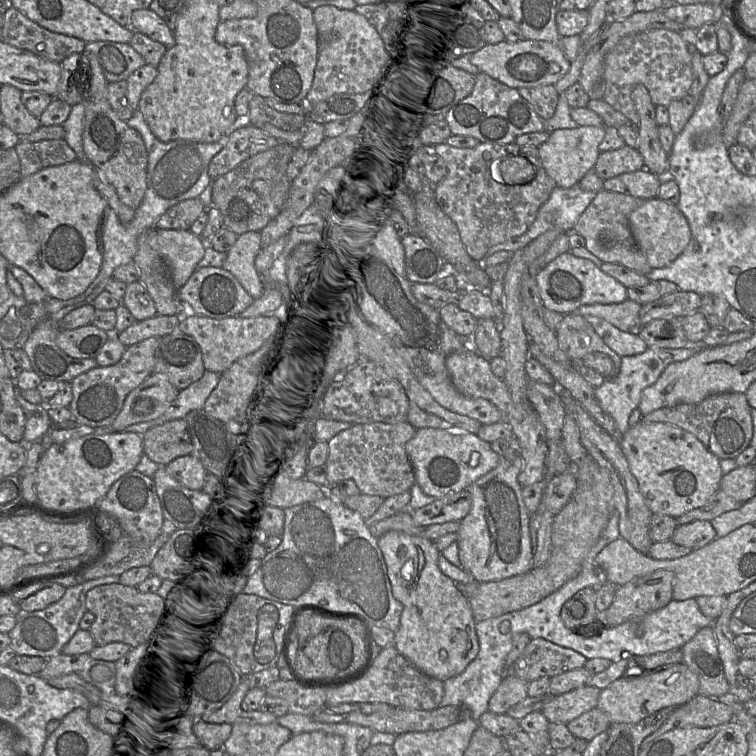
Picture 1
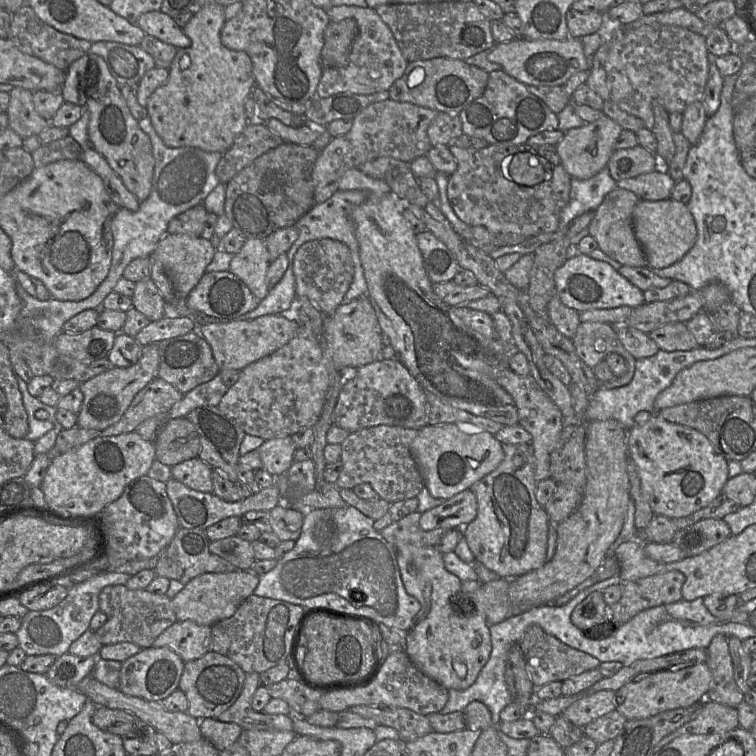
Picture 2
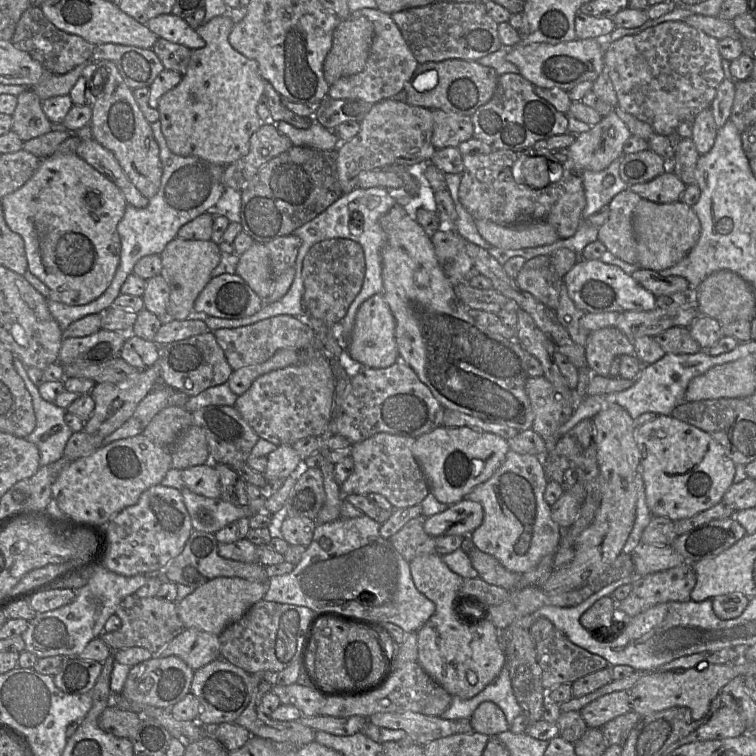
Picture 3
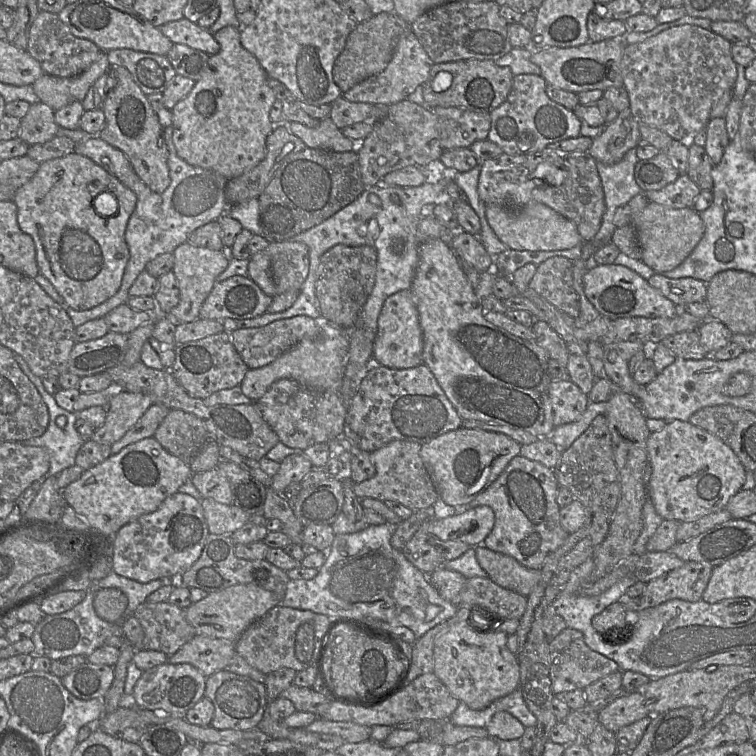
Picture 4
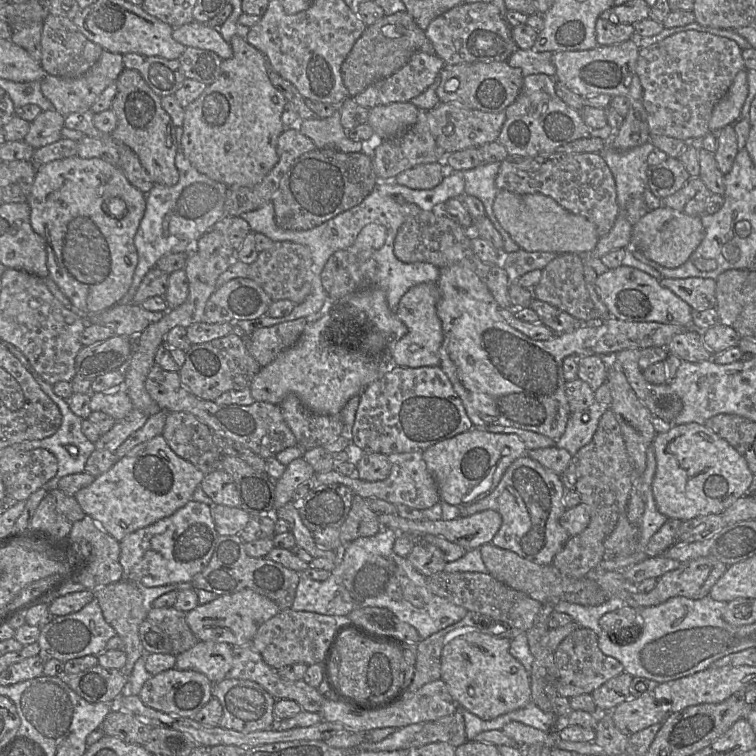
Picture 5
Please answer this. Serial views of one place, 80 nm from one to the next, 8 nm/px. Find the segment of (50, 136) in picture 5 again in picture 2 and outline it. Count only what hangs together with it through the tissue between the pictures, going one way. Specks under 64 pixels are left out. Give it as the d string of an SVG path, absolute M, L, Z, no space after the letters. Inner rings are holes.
M13 87L9 95L10 102L6 111L9 128L22 139L39 134L50 126L49 122L35 110L32 91L22 87Z

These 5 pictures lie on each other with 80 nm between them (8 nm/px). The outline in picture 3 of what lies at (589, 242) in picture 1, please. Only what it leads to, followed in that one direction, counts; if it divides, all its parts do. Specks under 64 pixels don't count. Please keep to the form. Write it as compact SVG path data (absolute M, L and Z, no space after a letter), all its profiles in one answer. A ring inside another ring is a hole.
M629 189L615 195L607 205L608 217L598 229L598 240L615 257L629 264L637 264L633 212L641 199Z

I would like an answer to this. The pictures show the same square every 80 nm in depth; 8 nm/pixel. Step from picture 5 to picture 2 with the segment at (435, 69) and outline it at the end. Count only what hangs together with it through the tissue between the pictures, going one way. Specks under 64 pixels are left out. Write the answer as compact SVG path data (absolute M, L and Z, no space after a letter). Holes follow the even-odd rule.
M331 6L326 9L331 22L354 19L358 25L348 63L343 67L323 68L315 98L327 98L339 93L369 95L388 91L408 65L390 28L374 8L358 6Z

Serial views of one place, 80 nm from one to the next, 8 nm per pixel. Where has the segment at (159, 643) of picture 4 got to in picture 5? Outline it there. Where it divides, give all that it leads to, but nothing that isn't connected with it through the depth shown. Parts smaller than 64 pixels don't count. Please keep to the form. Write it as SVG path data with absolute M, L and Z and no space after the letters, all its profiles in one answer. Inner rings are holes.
M152 606L147 619L168 634L175 656L189 650L199 641L187 624L186 613L175 607L157 608Z

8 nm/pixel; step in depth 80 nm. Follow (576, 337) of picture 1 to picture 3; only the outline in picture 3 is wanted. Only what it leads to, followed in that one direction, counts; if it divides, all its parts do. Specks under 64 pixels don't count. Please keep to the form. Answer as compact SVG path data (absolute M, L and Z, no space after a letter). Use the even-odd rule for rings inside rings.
M616 326L606 327L589 332L584 345L587 366L593 373L603 377L610 377L610 368L617 356L629 355L635 356L635 347Z

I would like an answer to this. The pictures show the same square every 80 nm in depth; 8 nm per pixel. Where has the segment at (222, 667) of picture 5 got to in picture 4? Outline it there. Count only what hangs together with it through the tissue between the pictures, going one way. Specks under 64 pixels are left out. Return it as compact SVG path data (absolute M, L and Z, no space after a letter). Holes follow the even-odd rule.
M195 635L176 653L168 657L168 663L190 664L205 677L208 677L218 671L225 670L235 654L234 643Z

